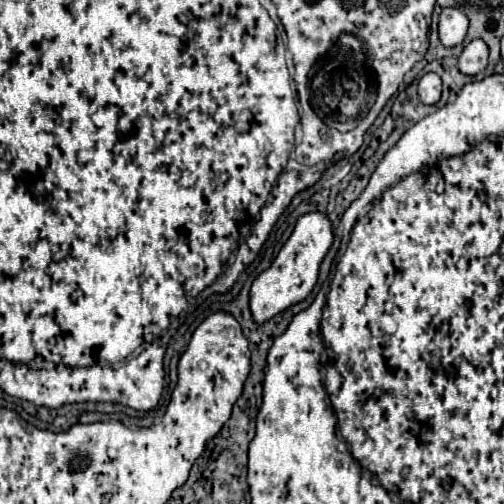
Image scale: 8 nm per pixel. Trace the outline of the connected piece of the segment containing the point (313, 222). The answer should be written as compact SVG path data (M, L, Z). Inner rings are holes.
M306 213L298 219L296 229L292 231L290 239L284 243L284 247L280 249L278 257L272 261L272 265L262 271L250 289L250 311L252 311L252 319L254 323L266 323L270 321L274 315L282 313L284 309L288 309L290 305L296 305L300 301L304 301L312 287L318 281L318 269L320 263L324 259L324 255L328 253L330 245L332 245L332 225L328 221L328 217L324 213Z

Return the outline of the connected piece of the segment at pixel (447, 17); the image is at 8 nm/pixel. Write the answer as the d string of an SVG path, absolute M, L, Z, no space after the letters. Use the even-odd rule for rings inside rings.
M442 9L440 13L440 23L438 23L438 33L440 33L440 41L444 47L456 47L464 41L468 31L468 17L454 9Z

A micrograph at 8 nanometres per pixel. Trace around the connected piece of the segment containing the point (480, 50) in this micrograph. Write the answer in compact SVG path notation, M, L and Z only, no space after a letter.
M482 39L470 41L458 59L458 69L464 75L478 75L486 69L486 65L488 65L488 45Z

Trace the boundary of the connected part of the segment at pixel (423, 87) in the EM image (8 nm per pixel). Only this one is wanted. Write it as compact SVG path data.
M426 73L418 83L418 95L426 105L438 103L440 91L442 91L442 79L436 73Z

